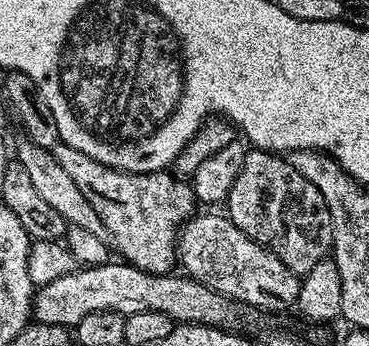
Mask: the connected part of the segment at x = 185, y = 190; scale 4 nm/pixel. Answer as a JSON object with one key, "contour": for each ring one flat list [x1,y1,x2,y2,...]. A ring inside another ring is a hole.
{"contour":[[57,142,51,152,98,213,111,246,120,250,119,258,123,262,142,269,147,275,167,275,177,266,176,236,198,207,191,186,183,178,168,169,137,175,119,171,62,142]]}

